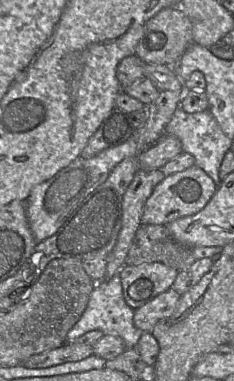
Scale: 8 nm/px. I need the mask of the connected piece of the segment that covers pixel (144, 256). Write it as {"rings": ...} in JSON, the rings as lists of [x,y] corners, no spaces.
{"rings":[[[141,224],[129,247],[125,265],[159,262],[181,271],[195,260],[191,248],[177,242],[166,226]]]}

